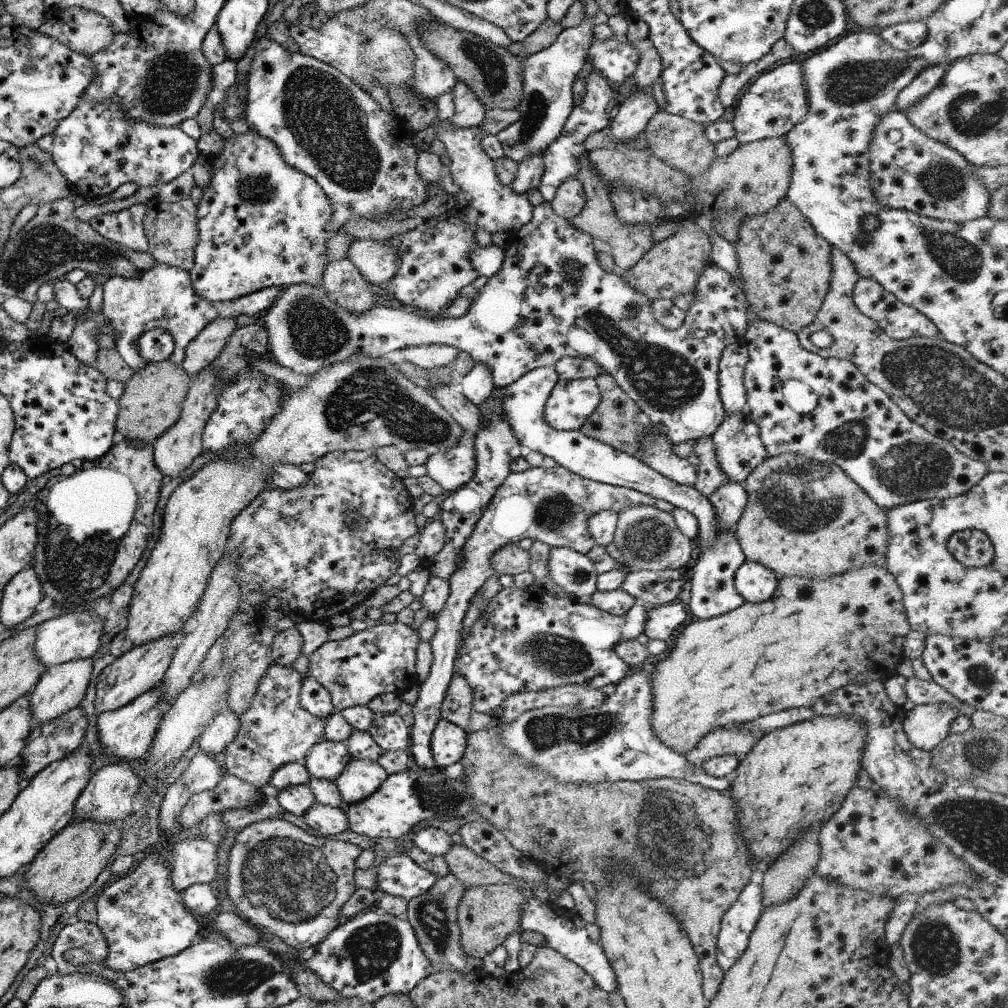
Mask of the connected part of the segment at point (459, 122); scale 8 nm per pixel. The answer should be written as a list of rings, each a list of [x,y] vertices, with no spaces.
[[[456,82],[451,92],[454,111],[449,117],[450,128],[478,127],[484,119],[486,108],[477,100],[473,91],[462,82]]]

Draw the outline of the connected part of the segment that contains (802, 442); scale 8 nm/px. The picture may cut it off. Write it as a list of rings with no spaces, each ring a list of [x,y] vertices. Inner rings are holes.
[[[745,312],[745,330],[743,338],[748,359],[742,372],[742,383],[745,389],[745,407],[751,422],[759,428],[761,444],[765,446],[767,457],[791,453],[805,458],[815,458],[819,462],[833,462],[863,492],[884,511],[913,500],[931,500],[965,494],[987,474],[983,462],[963,456],[949,442],[941,442],[939,437],[931,436],[921,426],[913,424],[877,386],[869,384],[849,361],[835,360],[835,357],[823,358],[805,350],[797,340],[796,333],[785,330],[776,324],[765,322],[751,312]],[[787,380],[801,380],[813,388],[819,396],[815,410],[807,414],[797,414],[785,406],[781,398],[781,386]]]

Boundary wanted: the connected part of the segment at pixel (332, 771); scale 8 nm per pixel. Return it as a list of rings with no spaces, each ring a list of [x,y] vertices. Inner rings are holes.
[[[322,739],[309,748],[303,765],[309,776],[315,779],[335,780],[351,759],[344,743]]]

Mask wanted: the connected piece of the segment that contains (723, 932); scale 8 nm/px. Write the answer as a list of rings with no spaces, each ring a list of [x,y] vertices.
[[[749,882],[721,916],[715,941],[715,960],[723,972],[731,968],[745,950],[749,934],[763,909],[759,885]]]

